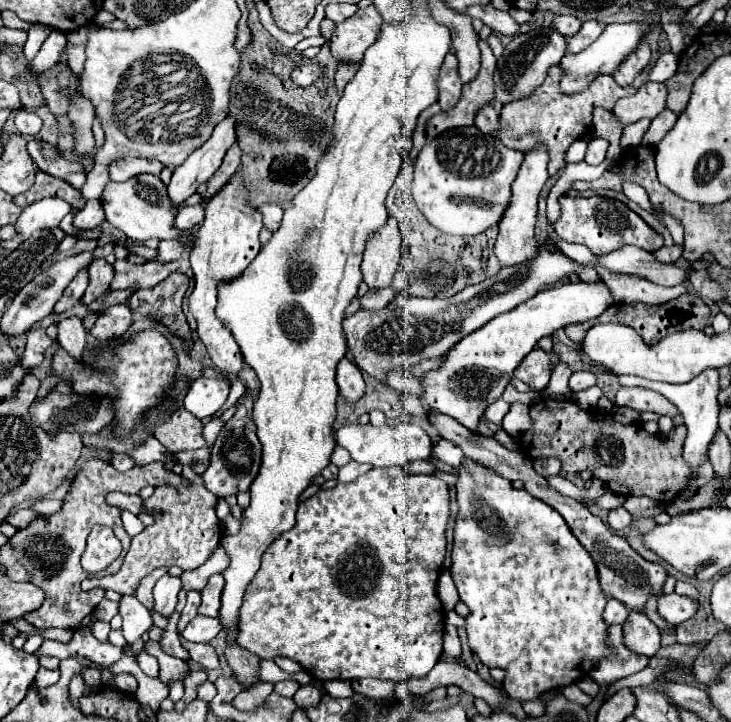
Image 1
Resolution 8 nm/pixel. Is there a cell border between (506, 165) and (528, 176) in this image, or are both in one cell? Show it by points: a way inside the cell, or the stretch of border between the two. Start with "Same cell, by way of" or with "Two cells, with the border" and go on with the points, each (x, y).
Two cells, with the border (498, 226), (503, 216), (504, 208), (507, 208), (508, 200), (512, 193), (512, 184), (517, 178), (524, 154)

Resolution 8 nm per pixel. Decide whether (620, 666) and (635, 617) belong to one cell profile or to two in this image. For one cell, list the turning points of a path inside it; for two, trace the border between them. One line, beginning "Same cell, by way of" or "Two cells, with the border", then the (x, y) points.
Two cells, with the border (622, 624), (624, 640), (627, 644), (627, 647), (630, 647), (633, 651), (639, 652), (641, 655), (646, 655), (650, 658)

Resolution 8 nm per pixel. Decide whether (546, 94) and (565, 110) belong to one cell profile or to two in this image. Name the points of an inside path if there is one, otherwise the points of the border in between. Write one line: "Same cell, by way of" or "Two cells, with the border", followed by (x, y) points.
Same cell, by way of (547, 109)

